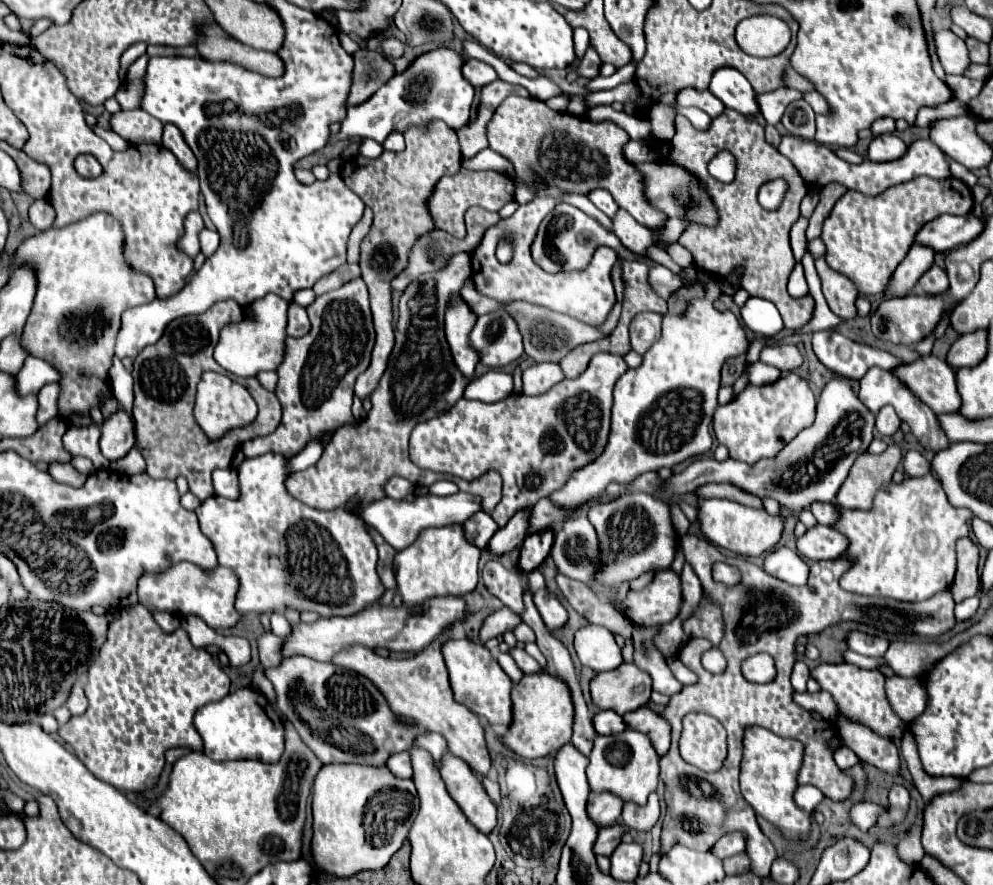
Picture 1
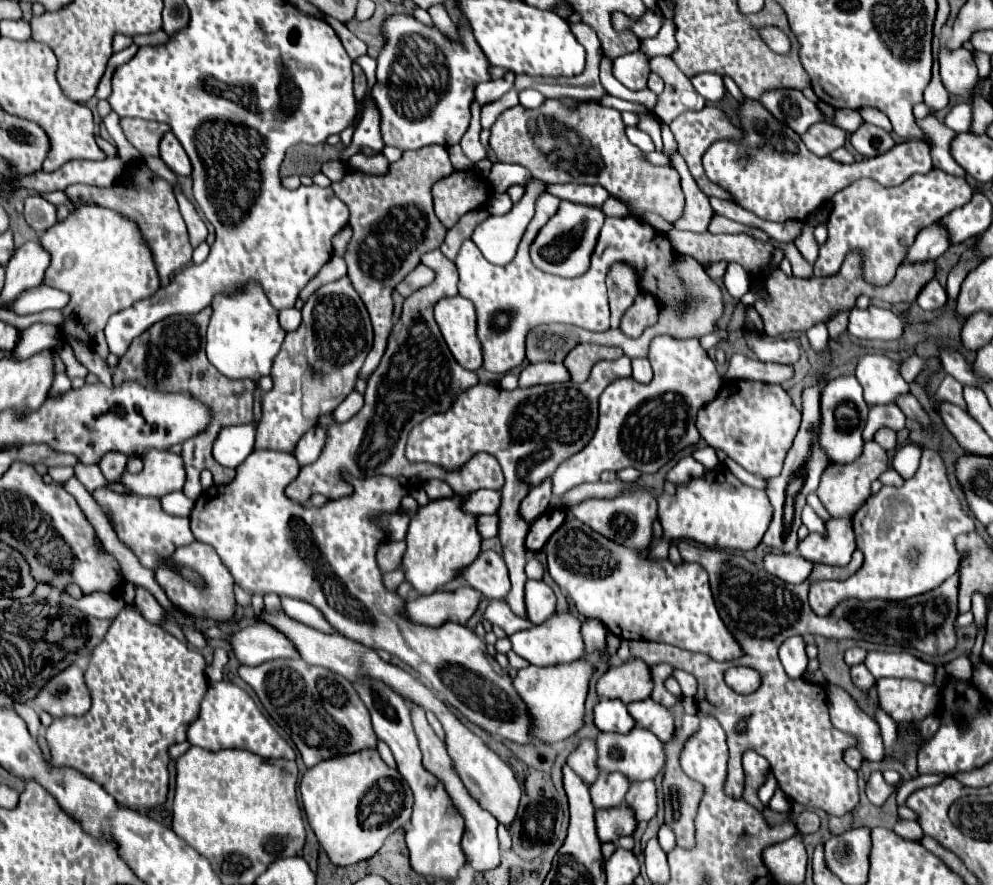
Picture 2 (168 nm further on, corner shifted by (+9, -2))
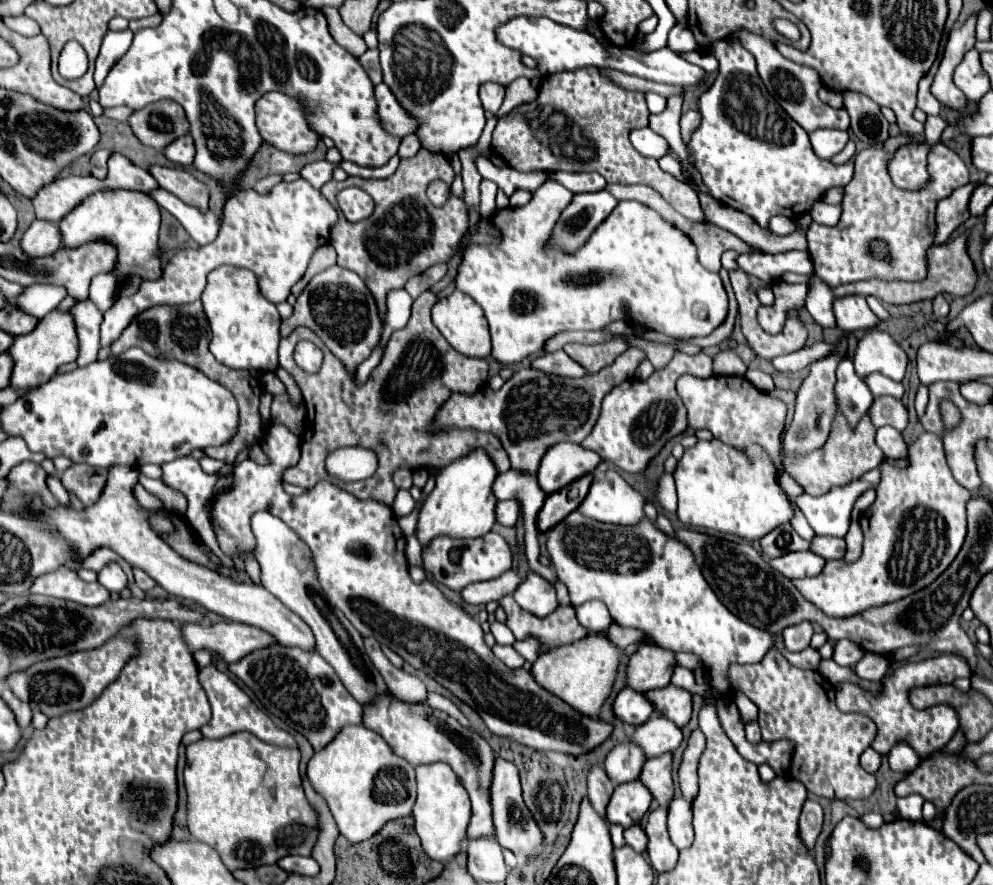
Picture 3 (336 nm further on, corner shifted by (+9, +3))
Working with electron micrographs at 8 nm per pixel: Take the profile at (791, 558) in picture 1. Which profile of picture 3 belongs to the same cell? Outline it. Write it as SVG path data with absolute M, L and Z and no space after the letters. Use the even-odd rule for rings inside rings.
M788 552L784 556L772 558L770 566L776 568L780 574L786 578L806 578L806 576L816 576L822 570L824 558L816 556L814 552Z

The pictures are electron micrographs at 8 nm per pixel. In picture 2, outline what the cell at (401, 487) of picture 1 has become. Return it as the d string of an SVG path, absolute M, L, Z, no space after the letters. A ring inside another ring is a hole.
M258 449L238 469L236 477L228 485L214 485L204 491L190 515L190 527L198 541L216 549L218 557L230 569L234 581L248 593L276 593L294 599L302 599L318 607L326 619L348 639L366 645L368 649L384 649L408 663L424 685L430 685L442 701L454 705L470 723L484 731L498 735L514 743L538 743L532 735L532 717L522 697L512 685L512 677L502 669L494 657L486 651L486 643L468 627L460 623L444 623L440 627L426 627L406 617L406 601L388 591L382 581L382 571L376 563L378 545L386 543L386 535L374 525L374 519L382 513L392 513L400 507L400 499L406 489L386 475L370 479L354 479L354 493L336 501L328 501L322 507L302 505L284 495L284 487L298 475L298 461L294 453Z

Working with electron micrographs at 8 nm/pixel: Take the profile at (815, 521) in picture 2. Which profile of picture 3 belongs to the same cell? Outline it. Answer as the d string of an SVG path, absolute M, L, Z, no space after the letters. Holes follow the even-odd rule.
M874 468L866 472L862 478L856 482L842 486L842 488L832 488L824 496L810 496L802 494L796 498L796 504L808 518L808 524L814 528L816 534L822 536L846 536L848 526L850 526L850 510L856 502L856 498L876 486L882 480L882 468Z

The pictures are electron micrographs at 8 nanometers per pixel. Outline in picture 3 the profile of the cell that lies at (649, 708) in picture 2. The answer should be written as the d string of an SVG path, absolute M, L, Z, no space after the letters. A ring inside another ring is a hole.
M668 684L666 688L650 690L644 696L652 702L654 712L658 712L660 716L668 718L678 728L688 724L690 714L692 714L692 696L690 696L690 692Z

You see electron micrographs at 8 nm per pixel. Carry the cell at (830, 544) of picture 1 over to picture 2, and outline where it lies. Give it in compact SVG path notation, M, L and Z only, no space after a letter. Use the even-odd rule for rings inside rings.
M830 519L826 523L828 537L810 533L798 545L798 553L814 563L826 565L848 565L856 549L852 521L850 519Z

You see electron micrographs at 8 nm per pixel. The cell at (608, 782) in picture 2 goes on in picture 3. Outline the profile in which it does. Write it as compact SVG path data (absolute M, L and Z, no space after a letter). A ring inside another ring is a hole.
M618 744L610 750L604 762L604 770L608 778L616 784L626 784L638 778L638 772L642 770L642 764L646 758L642 756L640 748L634 748L634 744Z

